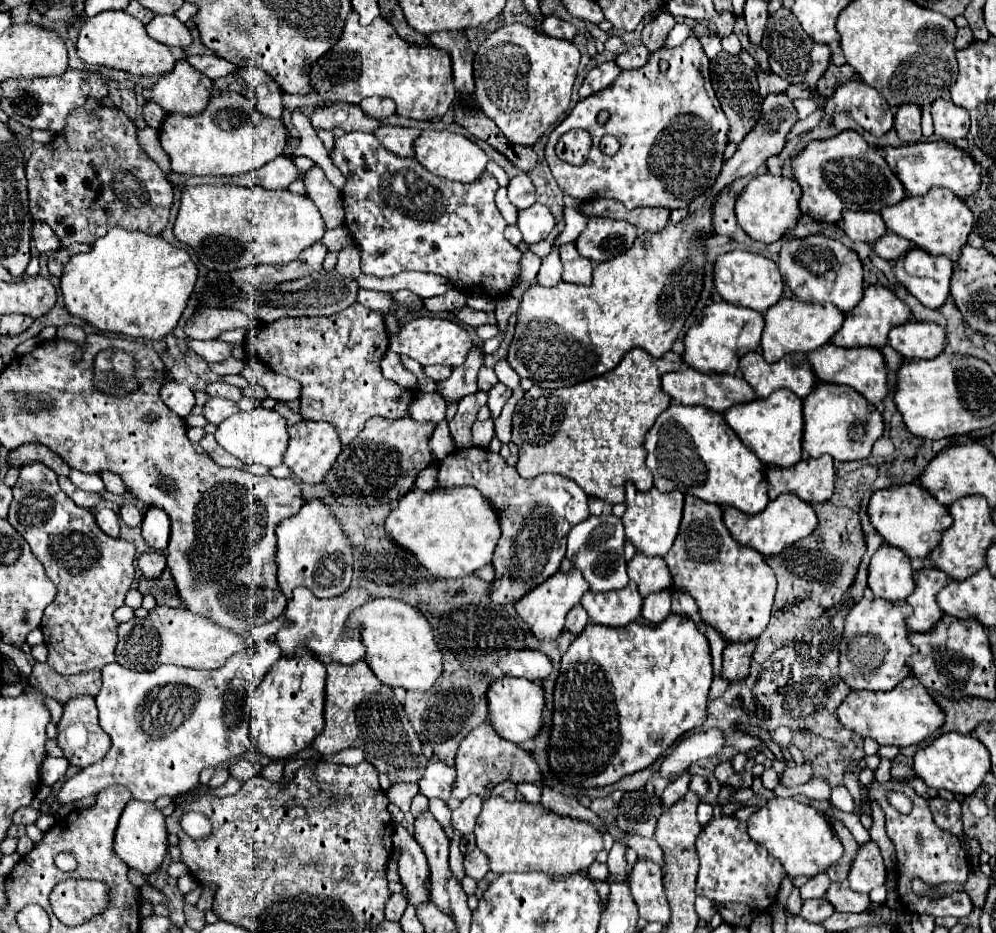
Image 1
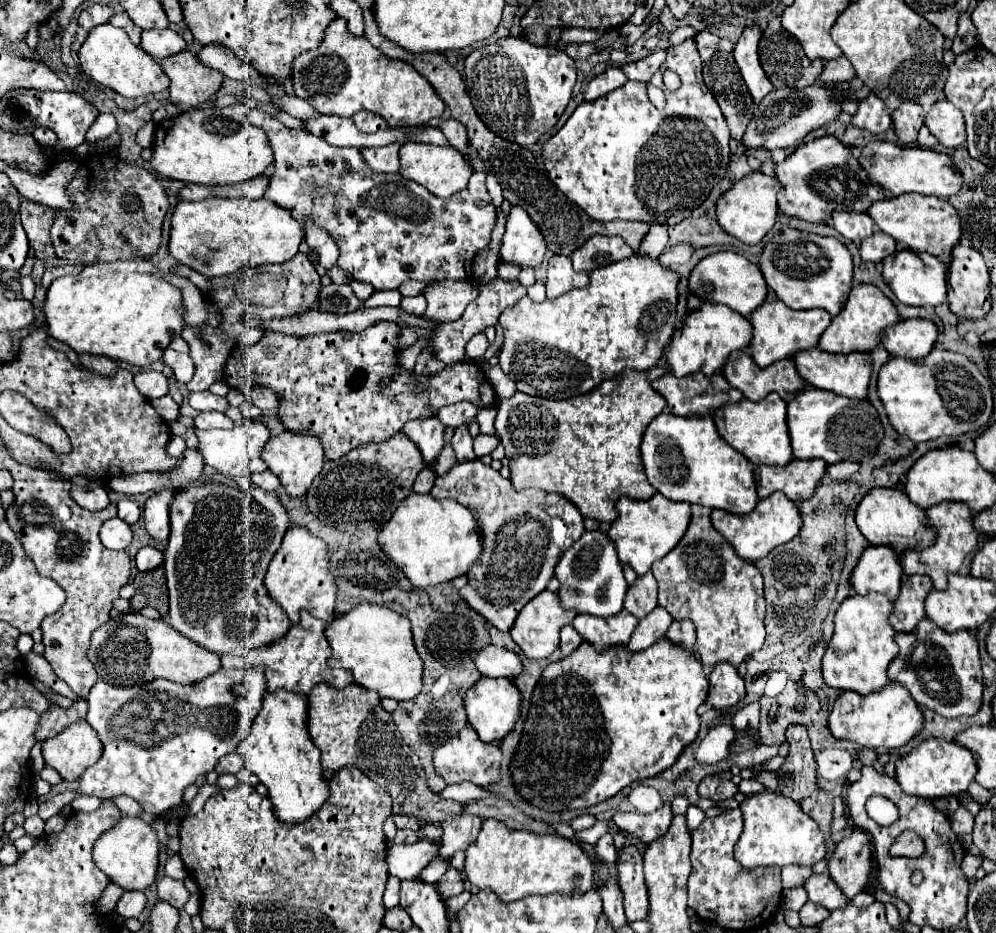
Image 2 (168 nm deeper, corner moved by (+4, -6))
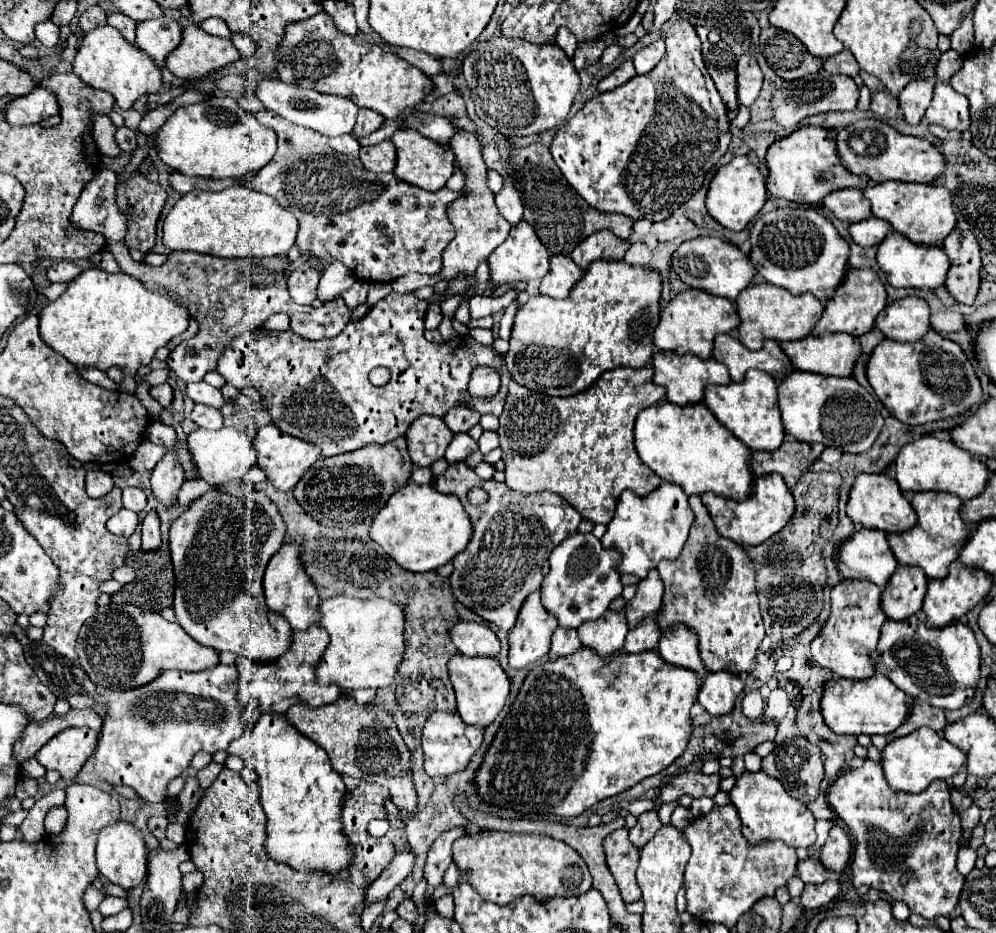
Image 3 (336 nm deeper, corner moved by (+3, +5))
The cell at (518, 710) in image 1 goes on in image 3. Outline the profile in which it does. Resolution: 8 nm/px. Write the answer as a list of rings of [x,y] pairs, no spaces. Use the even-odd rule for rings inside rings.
[[[454,654],[448,660],[448,674],[452,680],[452,688],[456,694],[456,712],[460,714],[464,724],[486,728],[498,712],[504,708],[504,702],[510,692],[510,680],[506,672],[500,668],[496,658],[466,658],[462,654]]]

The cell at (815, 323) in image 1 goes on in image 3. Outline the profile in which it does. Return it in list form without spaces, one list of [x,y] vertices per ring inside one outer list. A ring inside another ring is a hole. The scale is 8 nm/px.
[[[764,282],[764,284],[750,284],[738,294],[736,312],[740,316],[738,338],[746,348],[760,350],[764,340],[768,338],[776,342],[806,338],[812,332],[814,324],[820,320],[824,312],[824,304],[816,296],[810,296],[810,292],[804,292],[802,296],[794,296],[792,292],[786,292],[786,288],[778,288]]]

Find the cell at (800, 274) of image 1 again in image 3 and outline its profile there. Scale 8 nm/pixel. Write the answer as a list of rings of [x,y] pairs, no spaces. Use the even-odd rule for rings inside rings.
[[[784,206],[760,216],[750,228],[750,260],[756,272],[770,284],[790,290],[792,294],[812,292],[826,302],[846,272],[850,248],[836,232],[832,222],[814,208]]]

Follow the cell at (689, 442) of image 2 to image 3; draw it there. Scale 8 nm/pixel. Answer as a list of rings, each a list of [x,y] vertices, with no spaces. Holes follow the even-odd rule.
[[[660,400],[638,414],[634,440],[642,462],[662,480],[682,486],[688,496],[704,492],[714,492],[730,500],[746,500],[750,496],[750,448],[718,424],[704,404],[676,406]]]

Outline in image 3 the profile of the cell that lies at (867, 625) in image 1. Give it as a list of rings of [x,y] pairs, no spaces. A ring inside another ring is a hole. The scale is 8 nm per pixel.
[[[840,580],[832,592],[830,592],[830,616],[826,624],[822,626],[820,634],[810,642],[812,658],[824,666],[830,668],[836,678],[852,678],[852,680],[864,680],[874,674],[874,662],[870,660],[870,652],[876,648],[880,638],[880,628],[886,622],[884,612],[880,610],[880,596],[882,590],[876,584],[870,584],[868,580]]]

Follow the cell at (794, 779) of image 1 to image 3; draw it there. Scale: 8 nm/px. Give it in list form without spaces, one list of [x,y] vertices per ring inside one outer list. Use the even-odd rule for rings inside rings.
[[[800,736],[786,740],[780,746],[776,746],[766,758],[762,758],[762,772],[778,778],[782,782],[782,786],[786,788],[786,792],[790,792],[790,796],[794,796],[796,800],[800,800],[802,804],[808,806],[810,802],[814,802],[818,798],[820,782],[824,778],[820,748],[810,744],[806,738],[800,738]]]

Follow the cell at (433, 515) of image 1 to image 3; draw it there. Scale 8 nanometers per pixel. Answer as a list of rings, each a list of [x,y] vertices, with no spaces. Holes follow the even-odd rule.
[[[410,480],[406,486],[402,486],[398,492],[394,492],[394,496],[390,496],[386,506],[374,516],[372,526],[370,526],[370,538],[400,568],[406,568],[410,572],[430,572],[430,570],[440,568],[442,564],[452,562],[454,556],[458,552],[462,552],[462,548],[466,548],[466,544],[472,538],[472,522],[470,522],[468,514],[464,512],[458,498],[454,498],[450,494],[442,494],[442,492],[434,490],[432,486],[418,486]]]

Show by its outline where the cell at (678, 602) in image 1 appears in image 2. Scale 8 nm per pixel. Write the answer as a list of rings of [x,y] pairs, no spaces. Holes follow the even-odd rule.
[[[681,619],[681,621],[673,621],[669,631],[667,631],[667,639],[671,639],[673,643],[681,643],[689,649],[693,649],[695,645],[695,627],[691,619]]]

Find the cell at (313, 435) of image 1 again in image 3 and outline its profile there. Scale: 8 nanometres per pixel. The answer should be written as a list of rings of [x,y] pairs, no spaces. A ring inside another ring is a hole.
[[[274,424],[268,426],[260,426],[254,438],[254,448],[258,452],[258,466],[260,470],[264,470],[268,482],[278,488],[280,492],[292,490],[294,484],[298,484],[298,480],[302,478],[302,474],[320,458],[320,448],[316,448],[314,444],[308,444],[304,440],[296,440],[290,434],[280,432]]]

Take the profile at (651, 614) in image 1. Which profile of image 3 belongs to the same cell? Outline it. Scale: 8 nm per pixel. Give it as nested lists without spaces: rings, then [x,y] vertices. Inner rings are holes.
[[[656,614],[642,620],[642,624],[636,630],[630,630],[626,636],[626,644],[624,650],[626,652],[644,652],[644,650],[656,650],[658,648],[658,640],[660,640],[662,632],[656,624]]]

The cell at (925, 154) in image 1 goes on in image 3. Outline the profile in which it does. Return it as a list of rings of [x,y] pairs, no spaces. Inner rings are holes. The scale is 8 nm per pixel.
[[[864,118],[838,130],[836,150],[848,172],[864,174],[876,184],[882,184],[886,180],[930,184],[946,170],[946,162],[940,150],[934,148],[928,140],[900,134],[884,120],[874,120],[874,118]]]

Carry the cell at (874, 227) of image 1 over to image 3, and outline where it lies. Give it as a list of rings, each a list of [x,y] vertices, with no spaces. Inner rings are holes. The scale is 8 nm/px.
[[[844,188],[838,192],[830,192],[822,198],[822,204],[834,212],[836,218],[844,222],[860,222],[872,216],[870,202],[864,198],[860,188]]]

